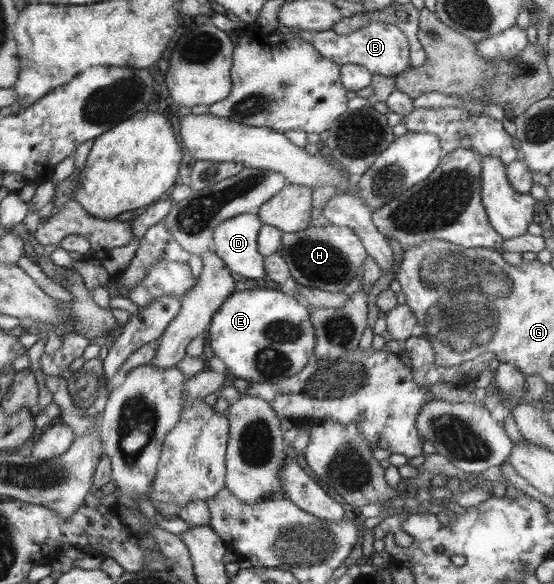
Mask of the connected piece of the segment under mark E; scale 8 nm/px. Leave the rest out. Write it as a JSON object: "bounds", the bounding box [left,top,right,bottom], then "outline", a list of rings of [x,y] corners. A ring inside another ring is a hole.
{"bounds":[209,290,317,383],"outline":[[[236,290],[213,315],[209,326],[209,344],[214,354],[225,363],[231,377],[257,383],[284,381],[304,370],[315,354],[317,332],[309,320],[309,313],[309,307],[301,306],[291,295],[283,294],[283,290]]]}

